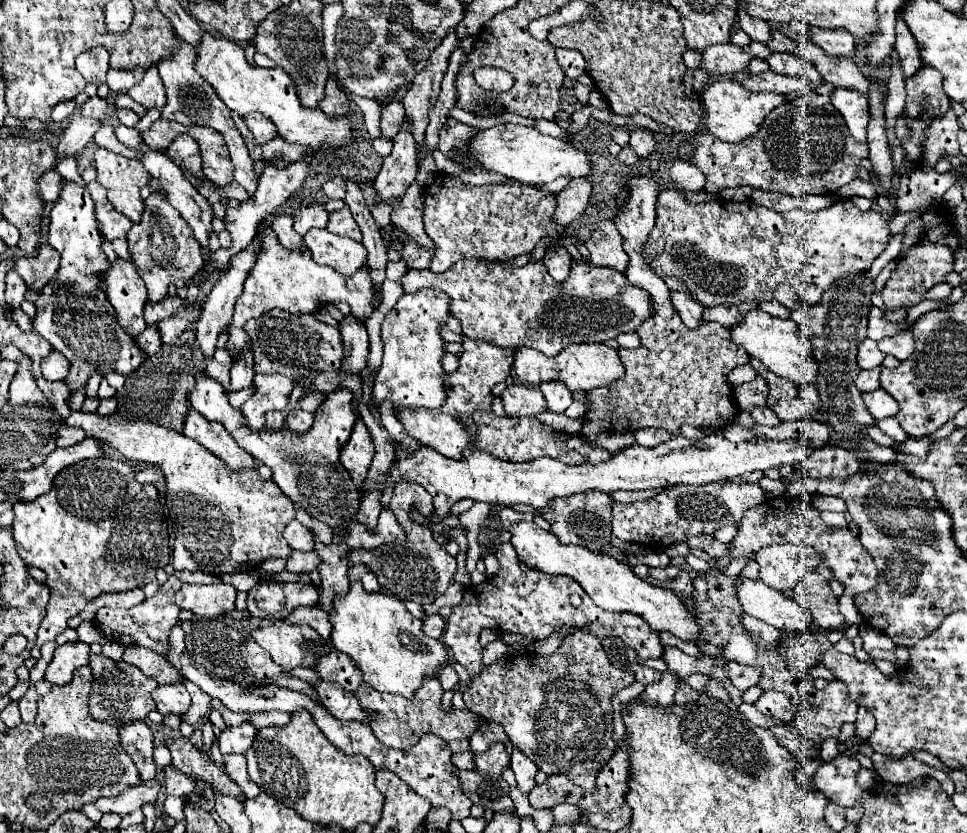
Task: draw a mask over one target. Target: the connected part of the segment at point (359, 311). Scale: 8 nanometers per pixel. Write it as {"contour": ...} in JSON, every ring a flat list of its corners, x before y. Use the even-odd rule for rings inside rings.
{"contour":[[269,231,263,239,262,258,256,258,256,266,252,274,244,282,244,292,238,296,236,306,234,306,234,316,230,322,230,332,228,338,230,342,240,350,240,358,230,370,230,388,228,392,236,392,242,388,248,388,254,384,256,372,252,370,252,354,246,350,248,338,244,332,244,324,250,318,258,318,260,314,266,314,274,308,286,310,290,314,310,314,316,306,326,304,326,302,346,302,352,308,352,314,360,320,366,320,372,314,372,278,368,274,368,266,358,270,354,276,340,276,334,272,330,266,320,266,311,258,309,250,290,250,278,241,273,231]]}

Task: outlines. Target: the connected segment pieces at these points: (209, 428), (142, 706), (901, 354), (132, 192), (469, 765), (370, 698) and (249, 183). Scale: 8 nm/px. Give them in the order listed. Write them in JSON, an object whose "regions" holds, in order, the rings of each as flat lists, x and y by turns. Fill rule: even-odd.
{"regions":[[[188,412,182,434,200,442,214,456,218,456,222,462,226,462,230,466,230,470,254,466,254,458,236,444,236,440,226,432,224,424,220,424,220,422,210,422,202,414]],[[92,654,90,656,90,668,94,674,94,686,92,686,92,698,90,698,90,714,96,720,106,720,114,724,130,724,134,720,144,720,152,710,156,710,156,704,150,696,150,692,158,686,154,680,146,678,136,666,130,666,126,662,114,662,106,658,104,654]],[[904,330,900,332,896,338,884,338,878,342,880,352,894,356,896,360,908,360,914,352,914,338,912,338,912,330]],[[98,148,94,152,94,168,98,172,96,182,106,188,108,200,116,212,124,214,132,222,140,222,144,210,140,190,150,178,150,174,144,170,144,164]],[[460,752,460,754,452,754,452,764,456,768,462,768,462,770,472,770,474,768,474,762,472,762,472,752]],[[426,678,424,684,420,686,420,690,416,690,416,694,412,696,412,700,399,695,380,694,380,692,372,690,368,684,362,684,354,696,358,698,358,702,364,708,368,708,368,714,376,712,376,718,372,718,372,722,370,722,370,728,376,734,376,738,388,748,406,750,406,748,414,746,424,734,436,734,444,740,460,740,460,738,472,736,472,730,476,726,476,716,470,716,468,710,456,710,456,708,452,708,450,714,442,712,440,710,442,694,444,694,444,690,442,690,438,678]],[[180,42,180,48,172,54,172,58,158,64,158,72,160,72,160,78,164,80,166,98,168,98,166,106,160,110,160,116,166,120,174,120,174,122,188,126,188,128,190,126,208,126,208,128,218,130,224,136,228,150,230,150,230,158,234,164,234,180,252,198,252,194,256,192,256,186,258,186,258,182,254,178,254,162,248,154,248,148,244,146,242,136,236,132,236,126,234,126,234,120,230,116,228,106,224,106,224,102,220,102,220,98,216,96,216,90,212,90,212,86,208,86,208,82,204,82,204,78,200,78,200,74,196,74,194,62,196,62,194,46]]]}

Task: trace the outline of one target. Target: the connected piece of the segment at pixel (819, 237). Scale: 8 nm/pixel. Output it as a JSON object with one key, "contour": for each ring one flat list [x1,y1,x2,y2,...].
{"contour":[[662,190,656,224,642,254,670,290,684,282,702,306,776,300,788,310,798,310,816,304,838,276,870,270,888,240,886,220,874,210,858,210,850,200,820,212,774,212,752,200,690,204,682,190]]}

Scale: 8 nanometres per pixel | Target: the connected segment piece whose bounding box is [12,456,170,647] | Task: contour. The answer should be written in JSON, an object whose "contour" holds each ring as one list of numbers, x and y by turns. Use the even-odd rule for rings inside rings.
{"contour":[[102,456,94,460,76,462,60,474,56,474,52,490,40,496,36,502,16,502,12,506,14,522,12,536,20,558,46,572,46,586,52,588,52,600,48,602,48,614,37,633,36,645,54,640,68,626,68,618,84,610,90,598,102,592,120,592,142,588,156,578,156,570,164,568,170,558,168,548,168,526,154,486,138,484,132,466,126,460]]}

